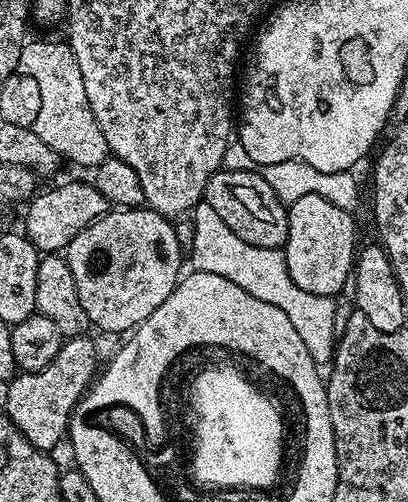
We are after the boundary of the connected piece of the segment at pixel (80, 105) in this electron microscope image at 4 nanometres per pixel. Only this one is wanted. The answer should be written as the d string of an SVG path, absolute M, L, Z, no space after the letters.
M67 40L25 41L16 72L34 78L42 94L42 107L31 128L38 139L42 139L61 158L69 157L76 165L95 167L110 156L106 135L102 135L102 127L98 127L98 119L94 119L94 111L86 99L78 59L74 59L74 51L68 46Z

